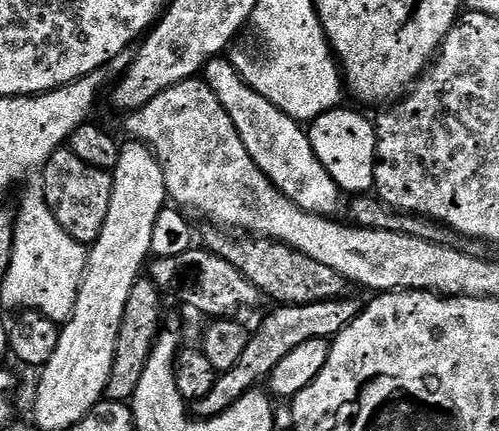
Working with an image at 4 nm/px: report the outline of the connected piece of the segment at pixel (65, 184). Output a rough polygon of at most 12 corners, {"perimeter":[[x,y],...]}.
{"perimeter":[[68,148],[41,171],[61,228],[96,242],[109,216],[113,177]]}

